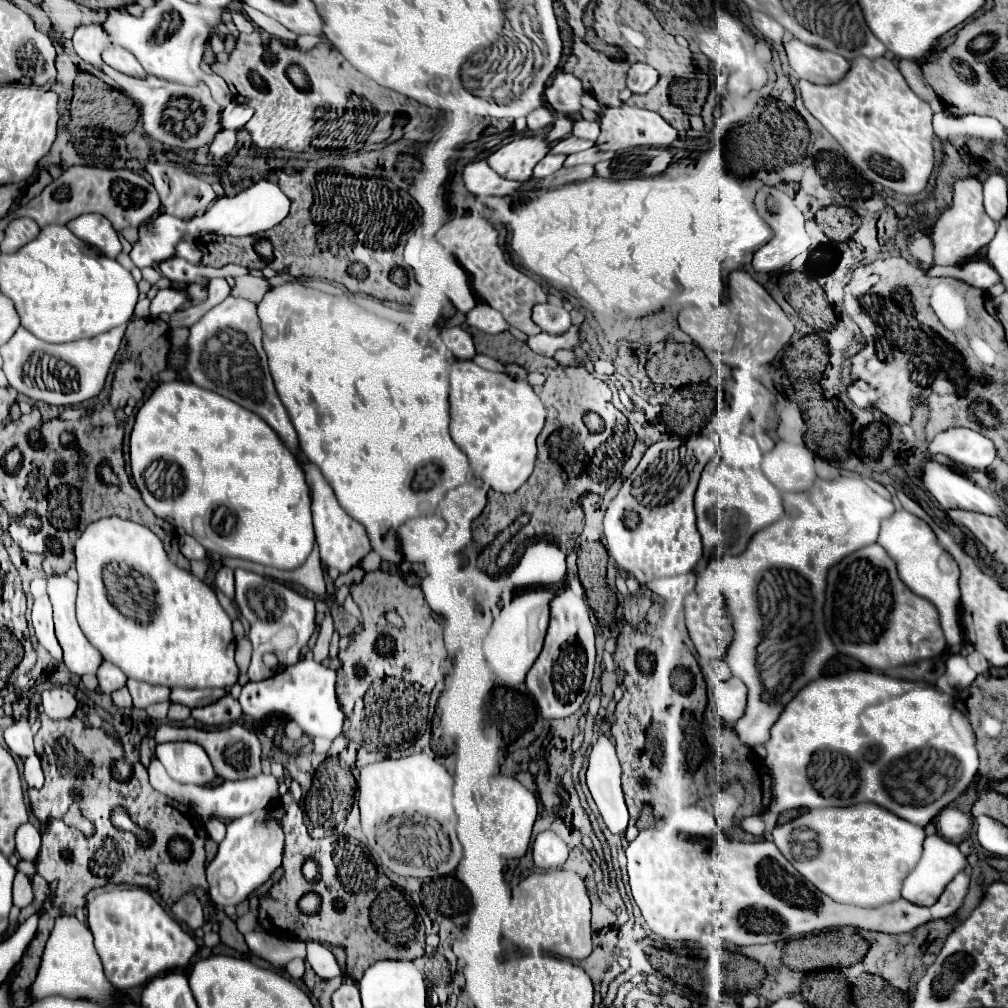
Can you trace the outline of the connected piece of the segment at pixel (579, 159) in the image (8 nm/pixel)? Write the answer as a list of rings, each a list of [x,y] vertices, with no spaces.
[[[597,146],[585,150],[585,152],[577,152],[577,154],[571,154],[567,156],[565,160],[565,166],[577,166],[577,164],[597,164],[601,160],[609,160],[613,158],[613,152],[601,152],[597,150]]]

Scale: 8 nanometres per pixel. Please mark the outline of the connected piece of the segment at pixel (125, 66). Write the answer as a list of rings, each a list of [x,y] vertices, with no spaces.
[[[115,44],[107,46],[103,50],[103,56],[101,58],[103,58],[105,64],[109,64],[111,68],[115,68],[115,70],[127,74],[127,76],[137,76],[137,78],[147,76],[145,70],[141,68],[141,64],[135,60],[135,56],[129,50],[121,48],[121,46],[115,46]]]

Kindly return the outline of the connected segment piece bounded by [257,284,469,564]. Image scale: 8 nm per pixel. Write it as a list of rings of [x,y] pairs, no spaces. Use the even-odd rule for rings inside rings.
[[[281,284],[271,288],[265,298],[257,304],[257,316],[261,320],[263,328],[263,348],[269,358],[271,376],[277,388],[277,394],[287,408],[287,414],[297,430],[299,446],[305,452],[309,460],[313,460],[323,476],[329,480],[331,488],[335,490],[335,496],[341,504],[341,508],[359,520],[373,542],[373,550],[389,564],[399,564],[403,560],[397,544],[397,528],[415,516],[425,516],[429,512],[435,512],[439,500],[445,496],[447,490],[457,488],[465,482],[465,476],[469,472],[469,460],[459,450],[459,446],[449,436],[449,412],[447,412],[447,396],[449,396],[449,362],[439,356],[439,352],[431,346],[421,346],[415,338],[411,338],[399,324],[385,320],[373,312],[367,312],[359,304],[351,302],[345,296],[331,296],[313,288],[305,288],[303,284]]]

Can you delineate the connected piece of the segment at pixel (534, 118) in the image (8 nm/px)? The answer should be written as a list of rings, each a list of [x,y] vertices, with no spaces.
[[[535,110],[535,112],[531,112],[529,116],[527,116],[527,128],[531,130],[531,132],[535,132],[535,130],[543,130],[543,128],[547,128],[553,120],[557,120],[559,118],[559,114],[555,112],[555,110]]]

